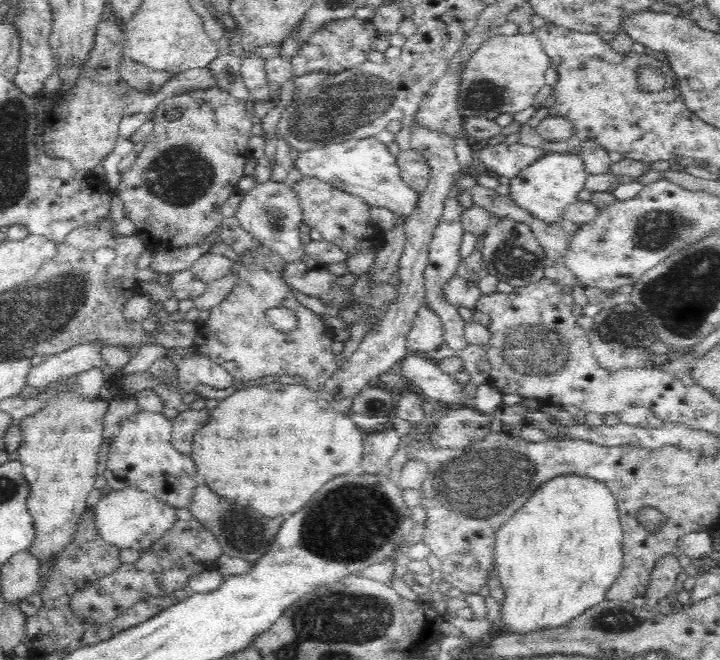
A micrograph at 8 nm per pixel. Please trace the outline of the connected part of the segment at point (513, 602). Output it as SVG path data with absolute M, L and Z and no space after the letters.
M567 475L537 488L524 506L496 532L494 572L505 596L497 621L502 634L526 634L564 626L606 599L606 592L621 572L622 542L623 530L616 497L603 483L586 476Z

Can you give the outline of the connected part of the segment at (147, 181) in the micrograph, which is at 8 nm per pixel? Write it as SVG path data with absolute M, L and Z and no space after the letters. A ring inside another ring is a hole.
M218 86L207 89L191 90L178 96L172 96L172 98L166 98L166 100L160 102L155 110L152 134L148 136L143 149L137 153L135 162L126 170L126 172L121 173L121 182L116 189L116 195L124 201L125 217L130 219L136 225L135 236L144 243L146 249L161 250L163 247L179 248L185 246L197 246L202 243L203 239L206 239L209 234L212 234L212 232L216 232L221 228L221 221L223 220L221 214L222 205L230 198L230 196L240 192L238 182L240 182L242 176L245 176L243 166L246 163L250 163L251 158L248 139L253 136L256 131L257 127L248 117L246 101L230 95L227 91L220 89ZM168 108L179 108L179 110L181 110L181 117L175 121L168 121L164 114Z

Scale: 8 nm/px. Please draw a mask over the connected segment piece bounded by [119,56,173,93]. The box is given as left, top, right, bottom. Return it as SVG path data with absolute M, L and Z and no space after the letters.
M126 56L119 64L121 77L134 89L149 93L162 86L173 74L166 71L157 71L144 66Z

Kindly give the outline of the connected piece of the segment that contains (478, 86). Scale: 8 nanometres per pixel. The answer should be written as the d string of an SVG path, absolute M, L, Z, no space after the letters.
M533 32L488 37L462 72L457 100L460 114L464 118L483 116L494 120L500 114L513 115L530 108L538 90L546 84L544 76L550 67L551 58Z

